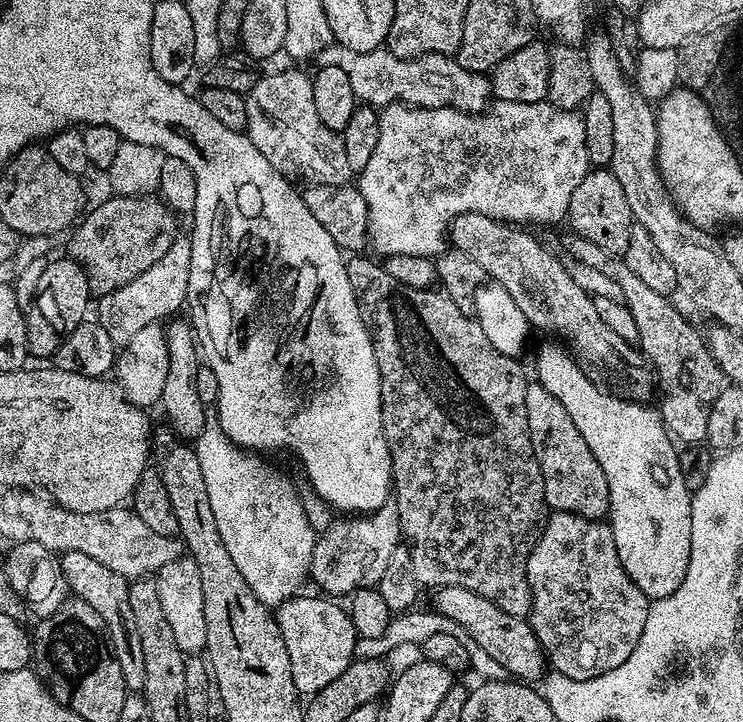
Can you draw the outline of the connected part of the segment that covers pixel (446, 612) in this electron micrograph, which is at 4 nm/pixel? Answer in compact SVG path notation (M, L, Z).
M458 586L441 588L435 596L437 610L446 619L453 620L466 634L470 634L470 637L504 668L509 677L520 682L536 682L545 675L544 647L538 642L531 623L525 617L506 614L506 610L494 606L494 602Z

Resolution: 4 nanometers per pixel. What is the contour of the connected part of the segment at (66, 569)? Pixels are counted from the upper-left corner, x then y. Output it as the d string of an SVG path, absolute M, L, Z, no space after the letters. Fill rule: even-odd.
M65 552L60 556L60 573L68 581L71 595L77 600L86 602L86 606L94 606L98 618L106 622L108 637L118 658L118 666L122 666L122 678L129 693L143 693L146 682L146 661L142 655L138 625L134 623L134 610L130 607L128 590L130 582L122 574L114 574L114 570L102 566L102 562L98 562L95 558L77 552Z

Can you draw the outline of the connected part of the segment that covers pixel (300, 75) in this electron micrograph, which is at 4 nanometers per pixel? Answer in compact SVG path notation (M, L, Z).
M272 72L269 76L261 75L256 84L244 96L246 102L246 118L248 127L246 135L266 154L266 162L274 166L289 180L299 182L301 185L325 184L326 186L338 186L348 184L353 179L354 173L346 162L346 151L343 146L341 133L322 126L318 118L318 110L314 107L314 86L311 75L304 72Z

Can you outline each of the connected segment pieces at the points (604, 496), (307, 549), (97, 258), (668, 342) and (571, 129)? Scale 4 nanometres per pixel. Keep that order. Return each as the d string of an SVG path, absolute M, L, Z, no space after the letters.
M530 382L526 386L526 422L530 430L530 442L542 470L544 497L552 512L573 512L582 518L604 520L610 506L610 486L598 458L590 454L586 438L582 438L578 426L566 414L566 409L546 386Z
M209 414L206 418L206 426L202 426L202 434L194 441L194 447L202 466L202 479L206 481L210 511L214 513L214 522L218 526L218 534L222 534L226 550L230 550L230 558L234 558L234 566L238 566L238 574L246 578L250 590L254 590L254 594L261 598L287 598L293 595L294 590L299 589L296 587L309 575L318 535L317 529L312 529L308 521L303 502L295 496L295 486L286 477L279 476L260 457L263 455L253 454L235 444L224 433L215 414Z
M115 194L109 197L109 200L102 201L92 213L89 211L75 225L71 233L72 241L68 244L67 255L82 266L88 279L88 291L96 298L118 290L118 286L126 286L126 282L134 282L134 278L138 278L142 270L150 270L150 266L154 266L154 262L158 262L158 258L162 258L166 250L170 250L170 242L174 242L178 235L177 217L163 200L149 196L117 196Z
M623 258L612 264L612 280L622 286L622 302L630 314L634 314L634 326L638 326L638 347L655 371L659 395L664 395L658 403L664 425L681 445L696 446L707 441L711 408L726 387L724 371L714 362L705 337L696 333L695 326L671 304L673 301L669 297L646 286L646 282L626 266Z
M496 100L491 106L480 112L463 112L454 107L421 108L408 102L388 104L379 109L378 142L375 143L374 154L366 168L358 174L358 187L362 198L368 207L368 244L377 252L377 257L393 256L394 254L418 254L435 258L445 251L450 240L450 225L454 218L462 214L486 214L495 220L507 222L513 226L530 226L526 224L552 224L555 220L563 221L568 215L570 194L574 194L578 182L586 178L590 171L588 155L586 154L586 130L584 118L579 111L567 112L547 100L530 102L506 102Z

